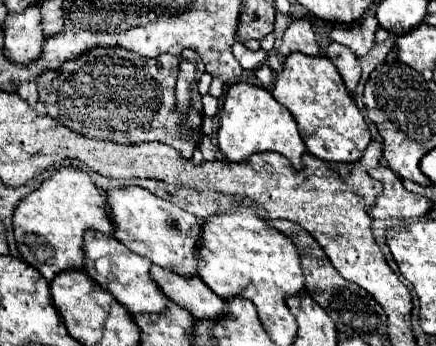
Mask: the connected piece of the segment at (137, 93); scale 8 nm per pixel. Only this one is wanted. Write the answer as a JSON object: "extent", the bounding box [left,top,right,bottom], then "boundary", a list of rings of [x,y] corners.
{"extent":[37,48,181,146],"boundary":[[[91,48],[79,54],[73,60],[67,60],[57,70],[45,70],[37,78],[39,100],[45,104],[47,114],[63,124],[65,128],[95,138],[95,140],[111,140],[119,144],[141,144],[141,142],[165,142],[169,146],[177,146],[175,142],[175,124],[179,118],[175,116],[175,80],[179,72],[181,56],[161,54],[157,60],[147,62],[135,52],[127,52],[127,48]]]}

